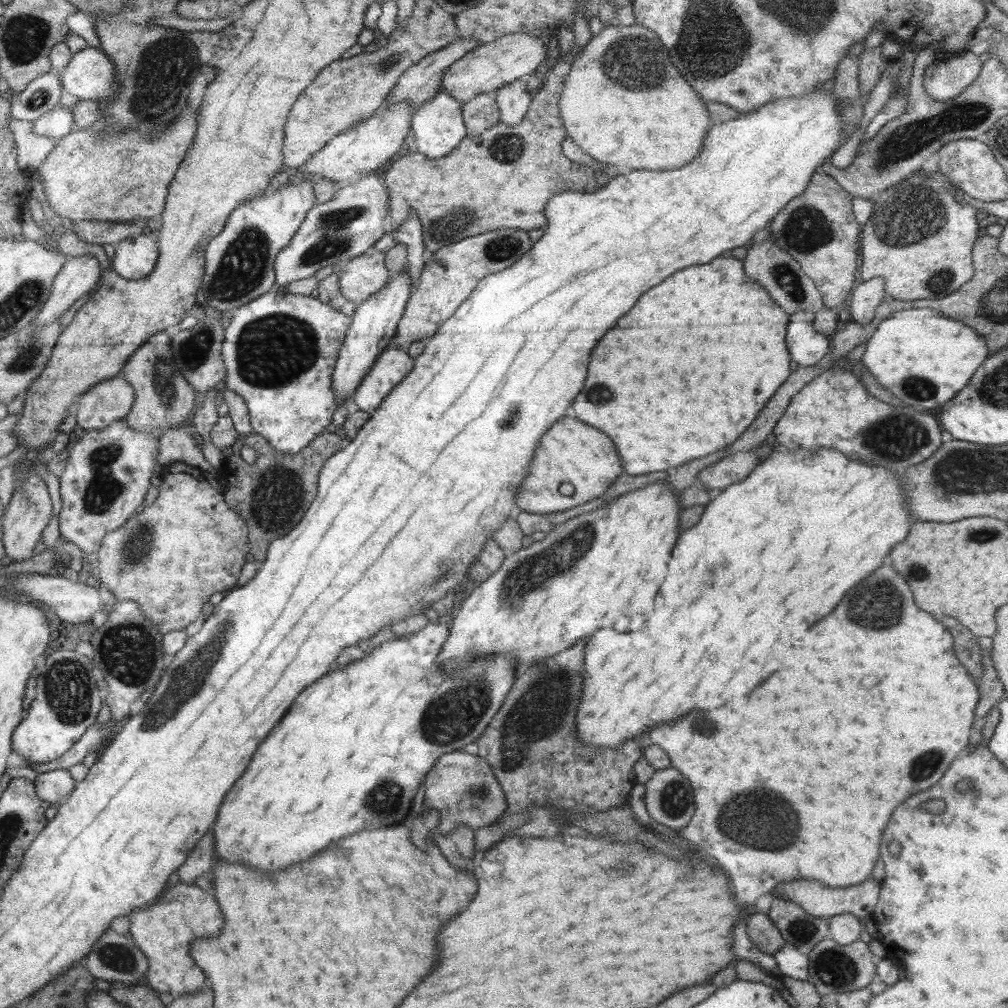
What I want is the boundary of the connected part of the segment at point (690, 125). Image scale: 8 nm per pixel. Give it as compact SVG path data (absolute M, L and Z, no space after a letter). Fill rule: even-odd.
M608 25L588 41L588 44L584 46L582 55L572 64L563 84L559 100L559 109L568 137L594 160L607 165L615 165L620 175L627 175L632 170L670 170L674 167L684 166L684 164L692 162L698 156L702 147L705 146L704 139L706 138L707 130L712 125L710 113L705 103L706 101L698 98L698 94L684 80L684 76L672 66L672 62L668 60L668 50L662 46L660 39L650 29L640 25Z

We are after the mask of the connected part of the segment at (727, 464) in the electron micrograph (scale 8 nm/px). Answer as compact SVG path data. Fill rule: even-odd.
M740 451L726 455L714 464L703 468L697 476L705 488L723 491L727 486L746 478L759 463L753 451Z

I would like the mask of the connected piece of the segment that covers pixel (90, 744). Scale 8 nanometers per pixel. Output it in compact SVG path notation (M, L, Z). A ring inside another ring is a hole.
M112 718L108 725L104 725L101 729L100 725L96 722L86 729L86 732L74 743L70 750L62 754L62 757L56 758L51 762L44 762L44 764L22 760L22 767L27 766L37 770L38 773L44 773L56 769L69 769L71 766L81 764L84 758L92 751L100 753L104 746L109 745L110 739L116 732L116 722L117 720Z

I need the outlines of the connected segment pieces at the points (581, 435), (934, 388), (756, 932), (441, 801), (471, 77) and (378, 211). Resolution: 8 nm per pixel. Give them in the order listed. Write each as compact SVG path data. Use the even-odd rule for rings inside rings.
M566 416L555 422L540 438L528 474L514 496L517 511L530 514L552 514L563 510L569 512L575 506L603 496L624 471L616 446L610 440L600 430L586 426L576 418ZM563 482L574 486L572 495L564 496L560 493L558 488Z
M900 310L878 324L861 358L881 387L918 412L938 408L956 397L989 357L982 336L970 326L940 316L936 310Z
M749 911L750 916L746 922L746 930L750 940L762 952L773 955L785 945L785 940L782 938L780 931L774 926L774 923L764 913L756 913Z
M460 750L442 755L423 781L425 790L425 807L432 808L439 815L437 831L447 834L457 825L474 828L494 825L497 818L506 811L505 794L500 783L494 777L490 765L484 758L467 754Z
M525 32L506 34L467 52L446 70L441 80L440 90L445 90L460 102L468 102L482 93L494 94L501 86L520 78L528 78L535 74L538 65L546 57L548 49L536 36Z
M369 175L352 184L343 183L328 202L314 205L308 211L290 244L278 253L274 263L275 283L286 287L290 282L314 277L316 272L326 266L338 267L343 262L364 254L384 236L384 218L387 215L388 197L388 193L380 183L380 177Z

